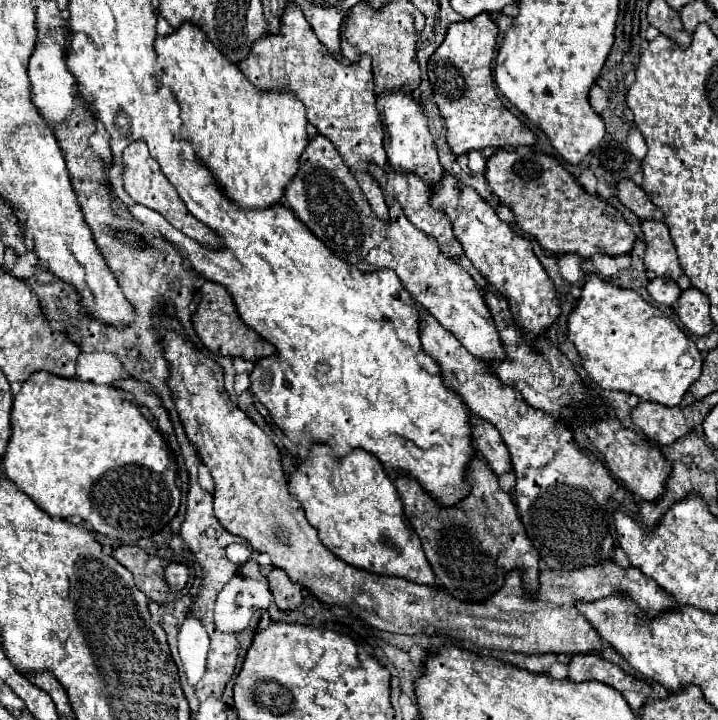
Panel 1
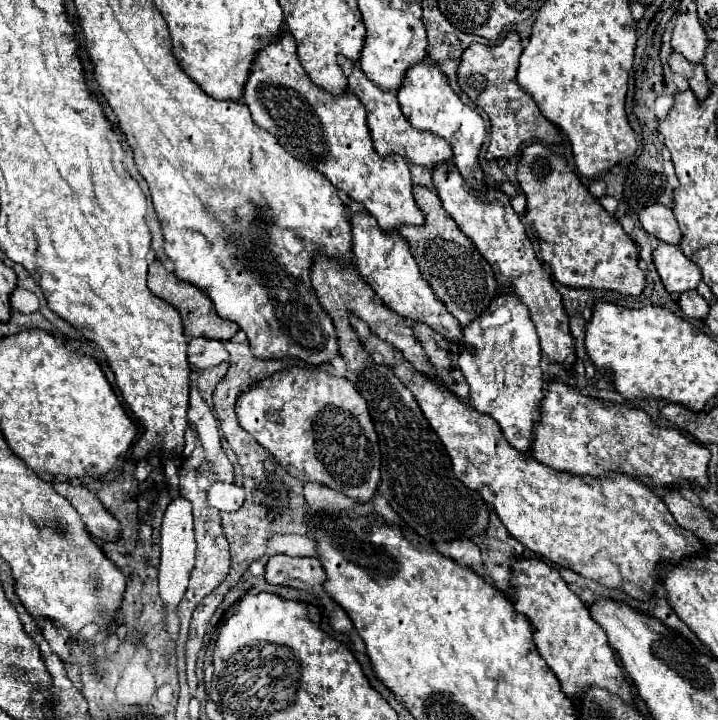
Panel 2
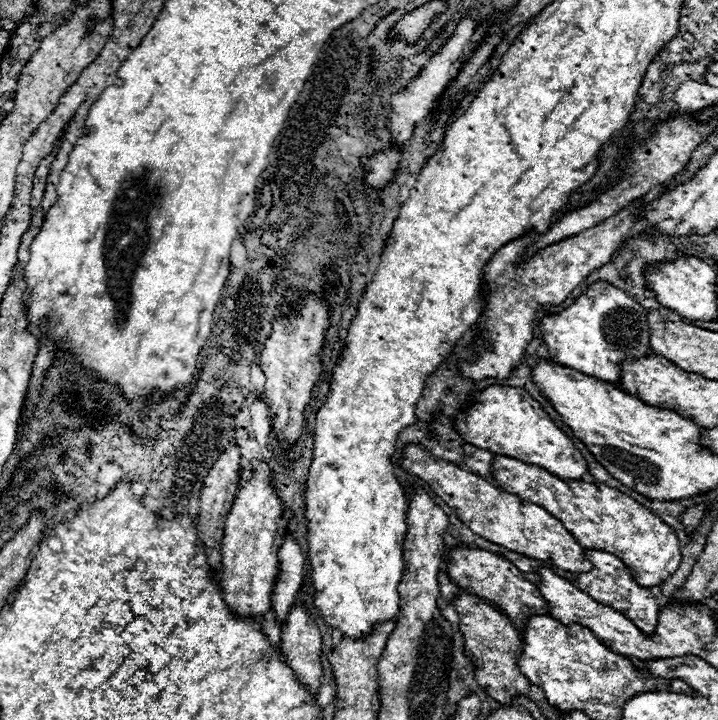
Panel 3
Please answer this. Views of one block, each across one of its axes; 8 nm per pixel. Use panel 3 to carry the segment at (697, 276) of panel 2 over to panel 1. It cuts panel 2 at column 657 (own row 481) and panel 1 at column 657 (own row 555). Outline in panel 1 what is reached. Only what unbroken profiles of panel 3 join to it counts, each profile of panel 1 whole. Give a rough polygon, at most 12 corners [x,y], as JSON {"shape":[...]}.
{"shape":[[644,220],[644,266],[660,278],[684,274],[664,222]]}

